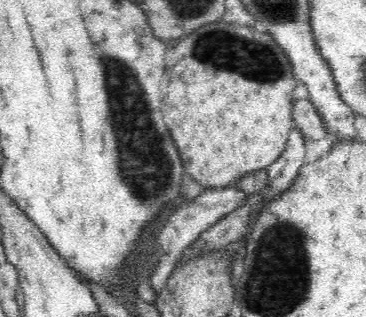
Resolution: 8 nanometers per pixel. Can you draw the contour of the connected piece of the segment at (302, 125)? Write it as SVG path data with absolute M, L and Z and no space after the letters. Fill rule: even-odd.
M308 98L294 101L293 125L302 131L305 142L322 140L328 133L318 113Z

